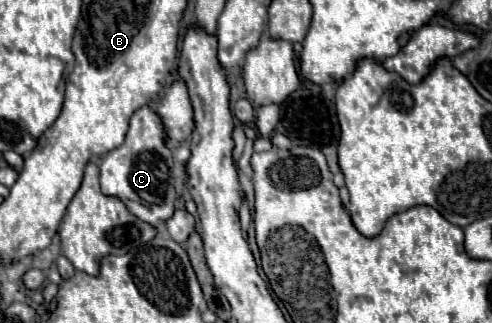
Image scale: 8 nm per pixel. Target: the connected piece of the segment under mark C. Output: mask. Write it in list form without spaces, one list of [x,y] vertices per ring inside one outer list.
[[[144,106],[132,114],[124,144],[102,156],[98,162],[102,194],[122,200],[130,210],[130,214],[142,218],[154,228],[160,222],[172,218],[174,214],[172,208],[176,202],[174,158],[172,152],[166,148],[164,138],[166,138],[166,130],[162,126],[162,120],[154,112],[154,108]]]

